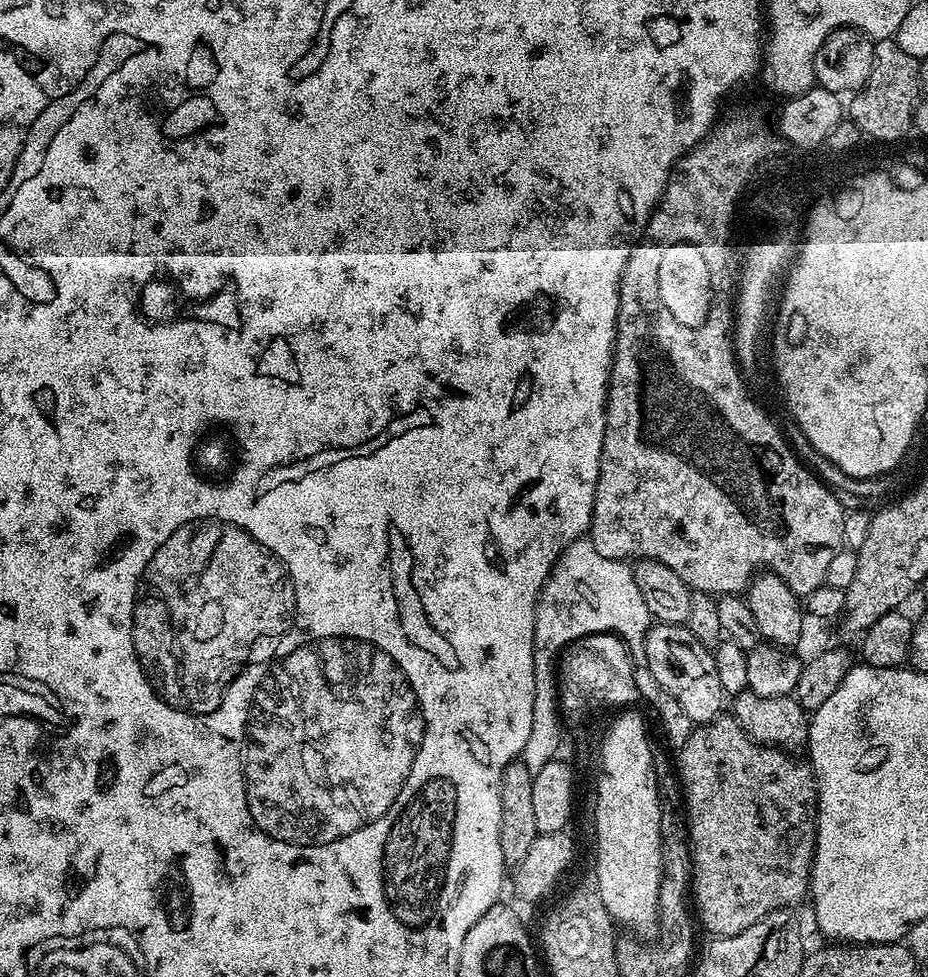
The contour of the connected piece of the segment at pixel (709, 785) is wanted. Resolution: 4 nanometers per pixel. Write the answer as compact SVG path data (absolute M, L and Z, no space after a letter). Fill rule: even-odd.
M721 714L706 724L693 727L690 738L686 738L686 742L678 749L678 756L680 756L678 779L682 789L682 808L686 813L688 825L688 848L692 851L690 896L694 901L694 912L698 917L698 924L701 924L706 931L712 932L708 934L713 937L742 934L746 926L754 926L754 922L758 922L766 914L791 909L793 907L791 904L798 903L803 896L805 899L810 892L812 859L816 853L816 813L818 811L816 773L813 772L811 763L804 758L795 760L792 757L795 755L791 751L773 748L753 740L747 730L731 714Z

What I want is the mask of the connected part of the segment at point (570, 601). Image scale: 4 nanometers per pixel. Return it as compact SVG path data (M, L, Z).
M588 538L572 541L561 552L536 604L532 642L536 679L534 720L530 722L530 738L526 738L522 753L526 770L533 774L542 770L542 766L557 759L559 753L556 751L560 748L565 725L557 704L557 659L564 648L583 636L612 633L623 640L633 657L640 658L643 657L644 639L652 623L652 614L642 599L642 590L638 590L632 568L625 561L602 558Z

